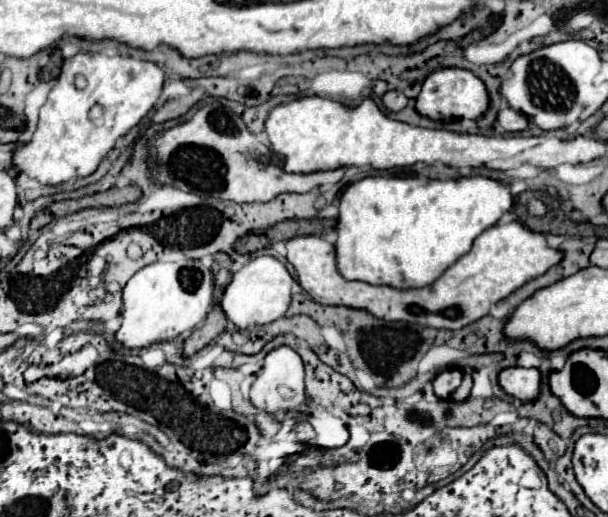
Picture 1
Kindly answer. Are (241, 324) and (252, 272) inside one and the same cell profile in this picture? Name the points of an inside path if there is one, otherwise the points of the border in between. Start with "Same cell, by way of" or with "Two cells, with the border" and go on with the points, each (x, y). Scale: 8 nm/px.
Same cell, by way of (249, 298)

